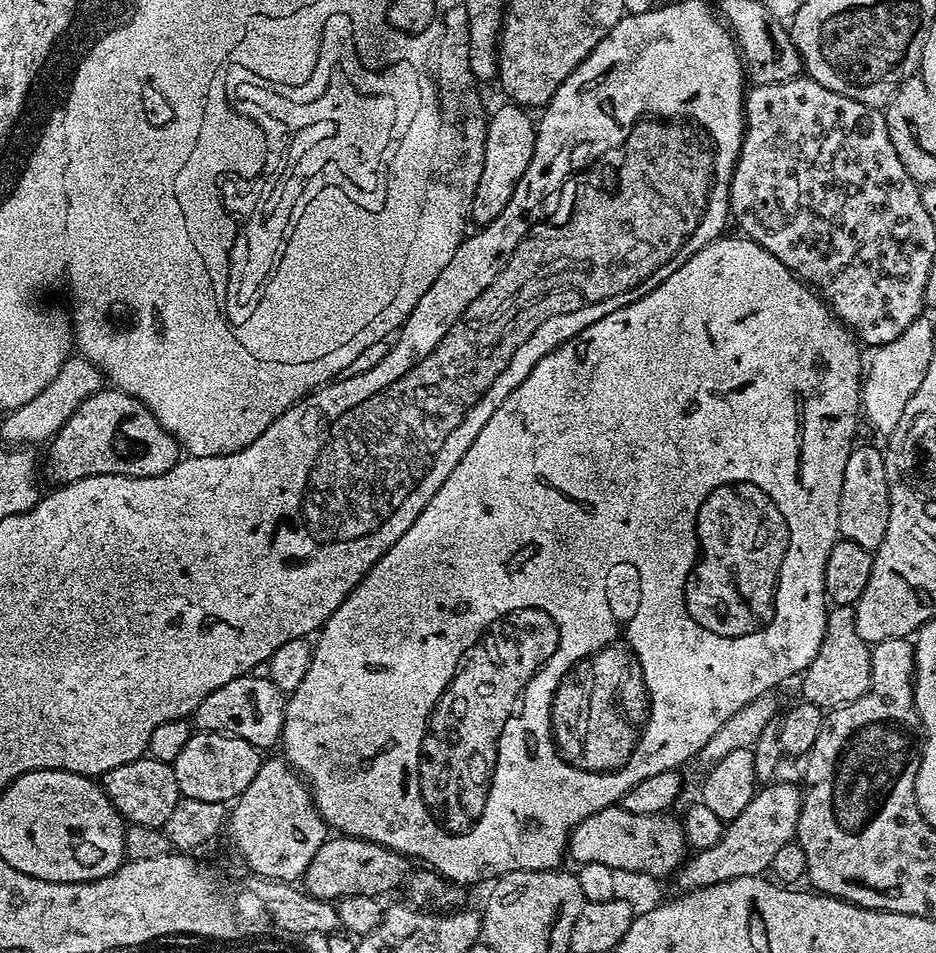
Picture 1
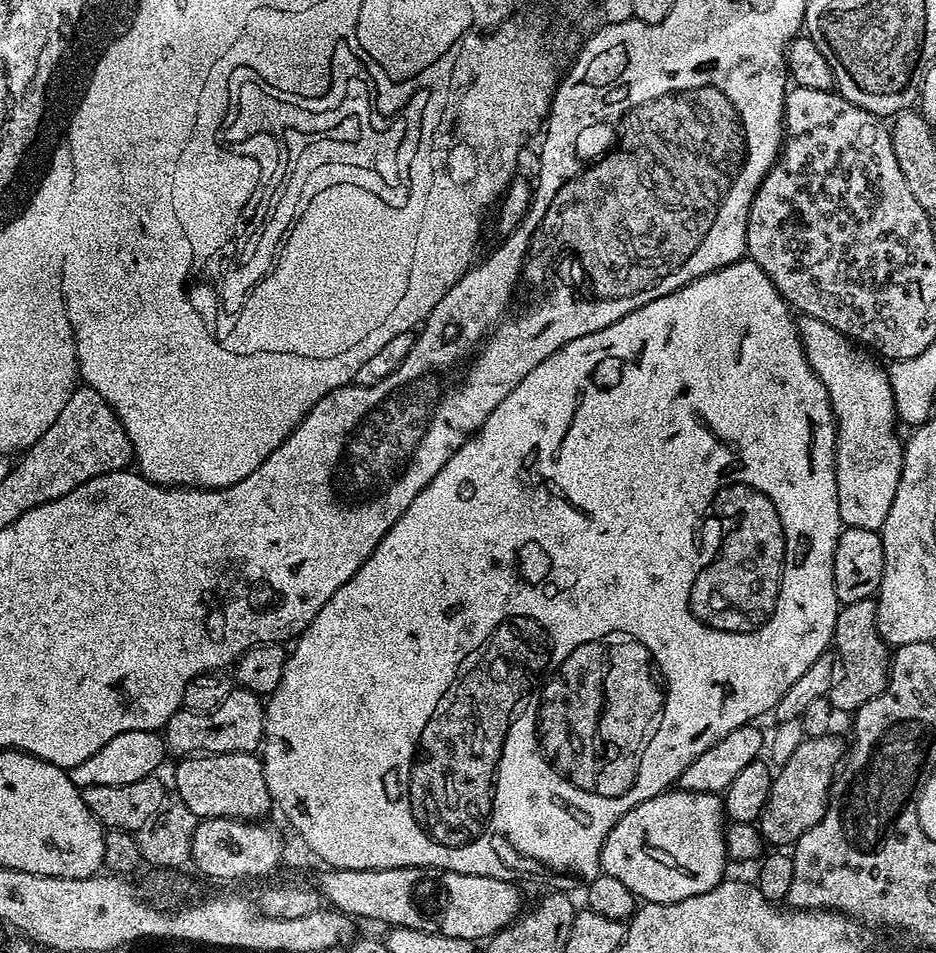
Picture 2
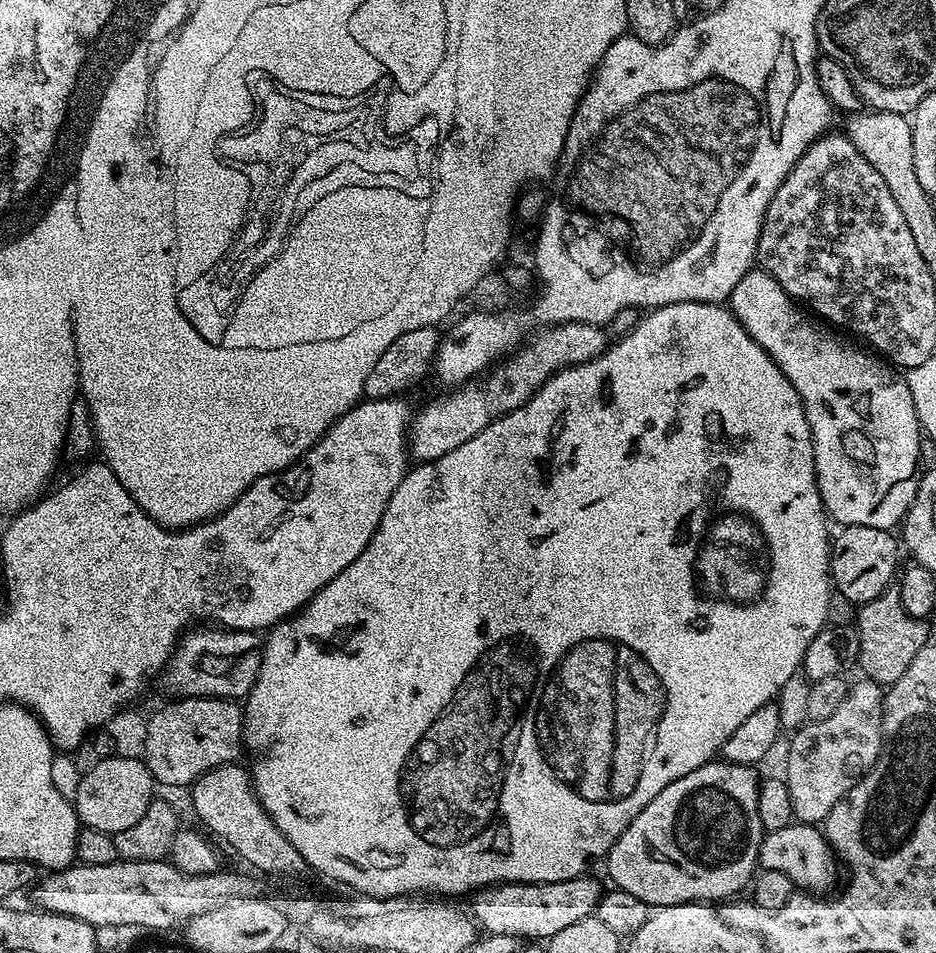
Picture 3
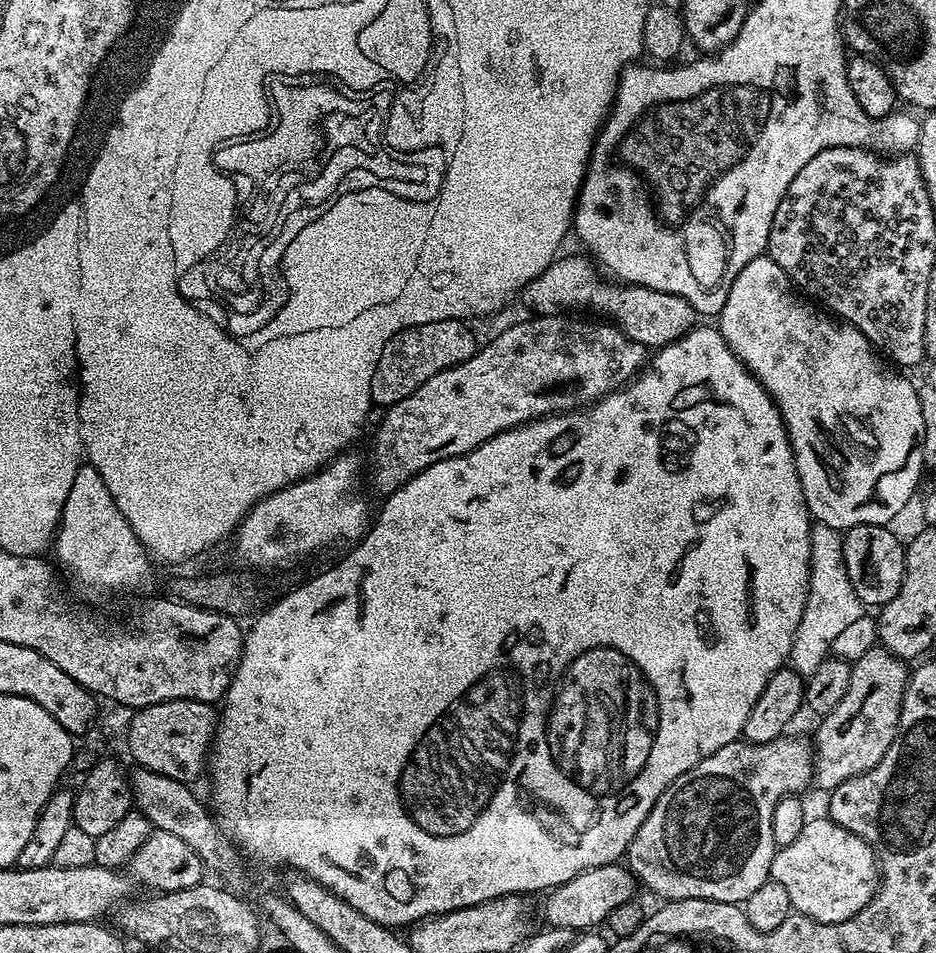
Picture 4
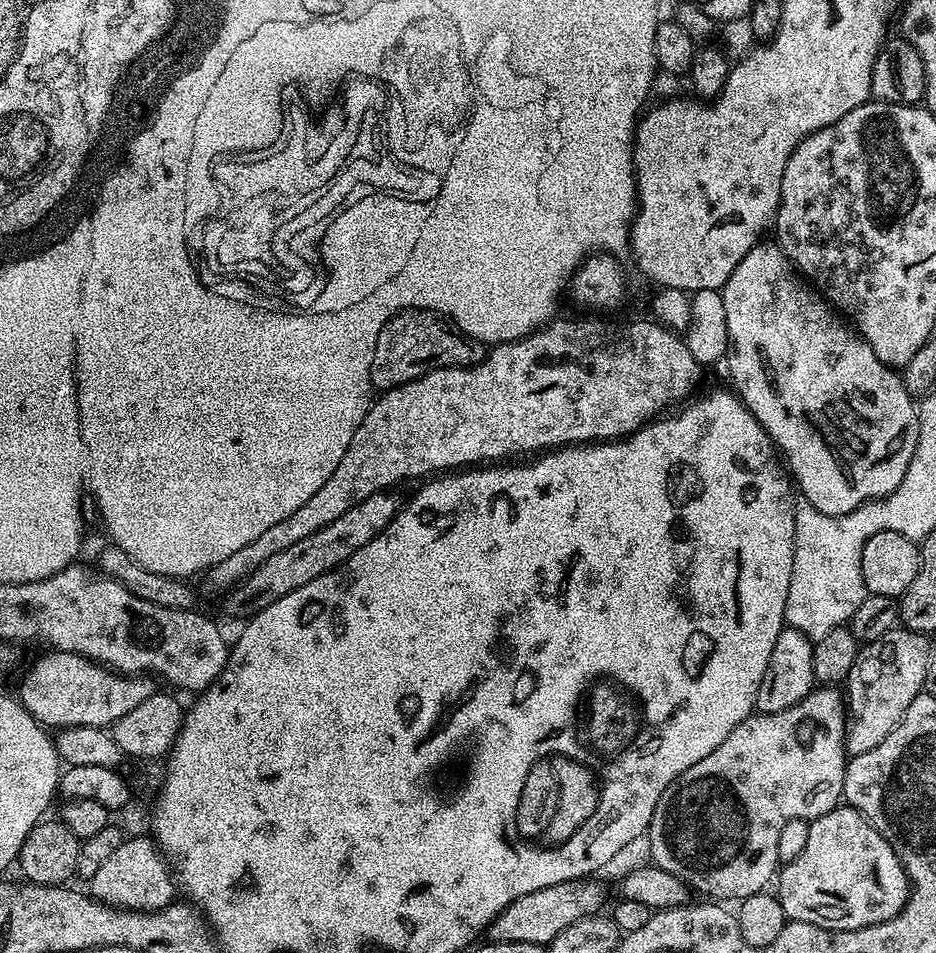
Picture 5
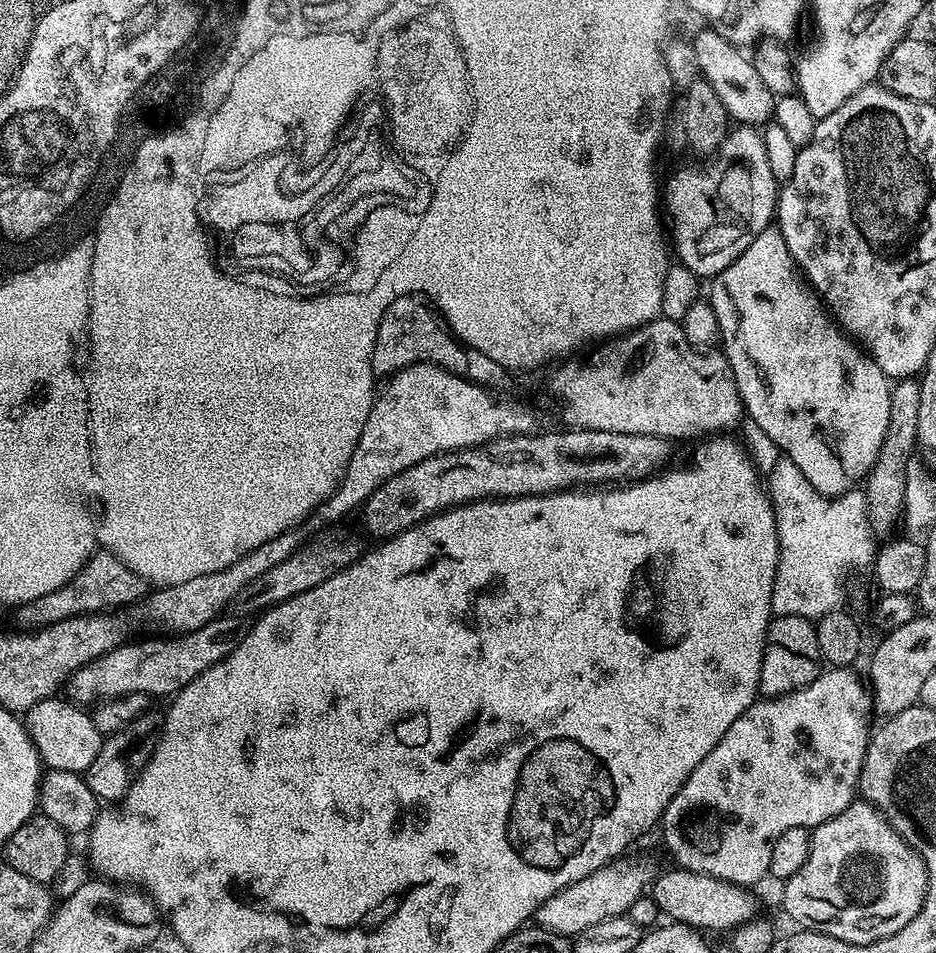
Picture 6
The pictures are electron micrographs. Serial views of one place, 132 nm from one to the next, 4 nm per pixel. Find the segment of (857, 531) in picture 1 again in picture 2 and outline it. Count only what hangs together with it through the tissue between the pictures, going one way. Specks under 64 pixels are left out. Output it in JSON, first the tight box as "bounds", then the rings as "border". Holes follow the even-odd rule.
{"bounds":[796,315,904,530],"border":[[[801,315],[796,320],[796,330],[800,337],[800,345],[803,346],[808,359],[808,365],[814,370],[822,386],[826,386],[832,403],[832,412],[836,416],[836,485],[841,525],[879,530],[884,527],[886,514],[890,514],[890,502],[894,502],[894,494],[898,490],[904,457],[901,437],[896,437],[898,417],[888,373],[867,356],[869,353],[863,347],[857,346],[847,336],[834,330],[834,326],[818,318]]]}

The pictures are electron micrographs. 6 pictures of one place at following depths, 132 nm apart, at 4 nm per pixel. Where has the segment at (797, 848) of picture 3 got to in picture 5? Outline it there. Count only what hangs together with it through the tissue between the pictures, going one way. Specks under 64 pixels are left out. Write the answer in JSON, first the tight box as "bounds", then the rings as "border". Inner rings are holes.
{"bounds":[774,806,910,928],"border":[[[837,806],[834,810],[819,816],[817,820],[811,821],[810,834],[806,837],[806,846],[802,849],[802,854],[798,854],[798,858],[794,858],[789,864],[783,865],[775,877],[774,886],[782,886],[782,884],[786,890],[783,893],[782,890],[774,890],[775,895],[786,894],[788,908],[804,910],[802,918],[812,918],[814,926],[822,922],[822,928],[824,922],[827,926],[830,920],[840,916],[840,912],[842,912],[842,926],[865,928],[882,922],[882,918],[889,920],[890,914],[897,916],[902,910],[902,906],[908,900],[910,887],[908,875],[900,861],[899,851],[892,848],[890,842],[886,842],[886,838],[878,834],[878,830],[874,830],[874,826],[870,826],[870,822],[866,822],[866,818],[858,814],[858,810],[847,806]],[[822,878],[830,878],[826,882],[832,882],[830,884],[832,888],[842,888],[842,904],[834,904],[836,900],[824,896]]]}

